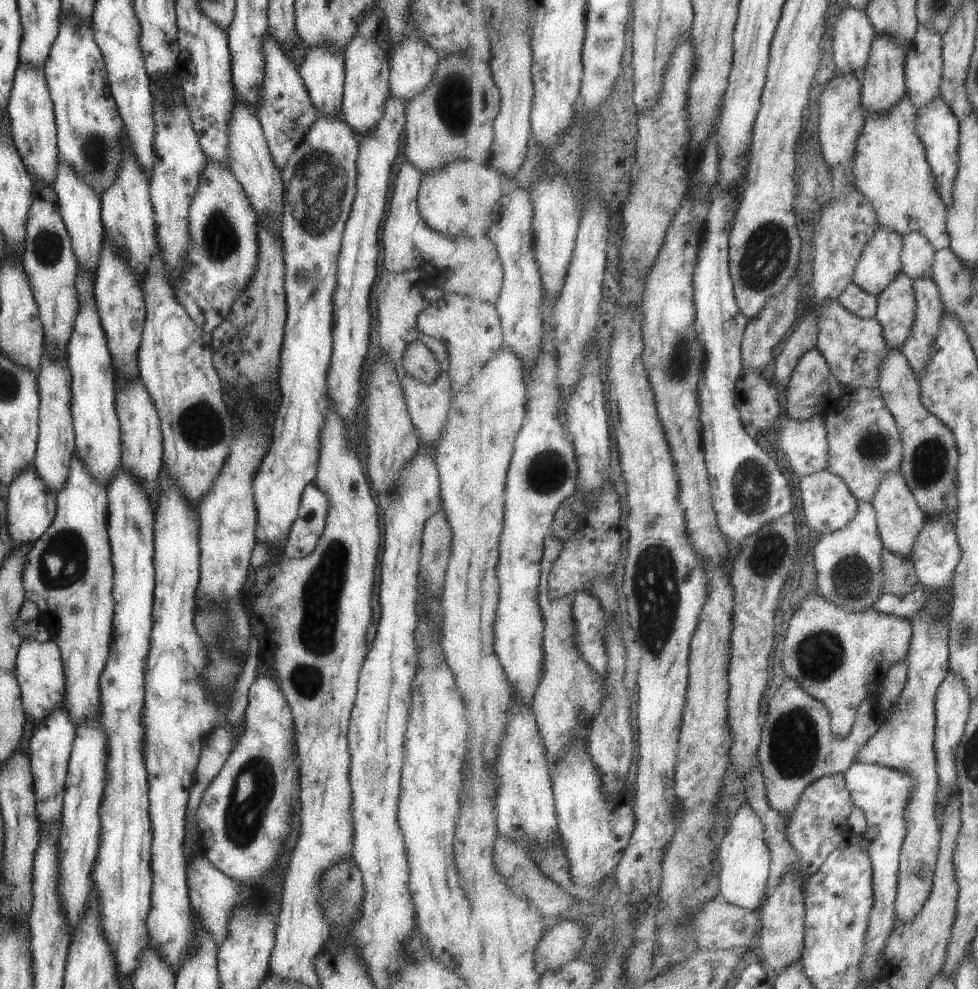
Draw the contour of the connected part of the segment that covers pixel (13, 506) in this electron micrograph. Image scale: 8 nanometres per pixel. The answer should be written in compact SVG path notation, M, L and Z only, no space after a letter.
M32 465L22 469L7 489L8 495L5 501L8 538L12 546L33 544L53 520L56 509L55 493L44 486L43 481L35 474Z

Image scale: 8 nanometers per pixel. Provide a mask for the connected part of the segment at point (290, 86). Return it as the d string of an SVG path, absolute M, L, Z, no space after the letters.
M269 32L263 36L261 54L263 54L263 78L259 82L259 94L257 94L259 102L255 104L254 112L267 142L272 164L281 171L287 156L301 142L307 128L311 128L318 112L311 103L297 69L279 50L279 42Z

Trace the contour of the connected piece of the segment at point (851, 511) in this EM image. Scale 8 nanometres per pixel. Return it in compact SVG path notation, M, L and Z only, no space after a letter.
M827 470L803 477L801 479L801 490L803 490L805 528L813 529L819 535L830 535L846 529L858 515L859 500L851 492L843 477L840 477L837 473Z

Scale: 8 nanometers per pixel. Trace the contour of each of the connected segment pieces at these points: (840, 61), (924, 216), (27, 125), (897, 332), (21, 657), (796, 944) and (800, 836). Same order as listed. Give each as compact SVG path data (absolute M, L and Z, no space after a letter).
M849 6L836 13L832 28L837 72L843 75L857 73L862 77L870 62L870 52L877 36L868 14Z
M907 96L895 111L887 115L866 116L865 131L858 140L858 156L854 166L857 193L868 196L879 224L894 229L902 237L912 232L924 234L934 245L935 250L951 246L946 216L947 206L936 189L936 180L926 153L926 146L918 133L918 110Z
M17 64L11 80L9 98L5 106L11 120L10 136L22 163L33 183L44 183L52 188L56 175L58 148L56 145L56 124L53 100L47 88L43 68L31 68L27 64Z
M901 272L897 279L890 284L880 295L878 295L878 315L876 319L882 324L885 332L886 341L893 349L899 349L905 346L905 342L914 334L914 324L916 323L916 315L918 314L918 304L915 294L915 281L905 272Z
M51 639L44 643L38 643L35 640L23 640L17 651L15 666L22 709L26 720L35 726L62 704L64 676L60 650Z
M791 873L784 877L782 883L775 890L770 891L760 910L762 926L759 946L765 962L777 973L802 960L802 954L806 948L805 897L800 875Z
M834 774L822 777L803 791L789 824L788 837L799 851L804 871L813 876L821 870L827 858L839 848L849 831L847 820L851 816L854 800L847 788L846 776Z

